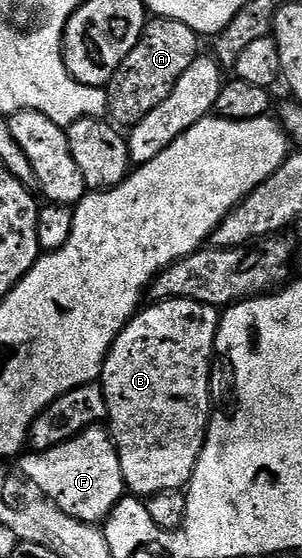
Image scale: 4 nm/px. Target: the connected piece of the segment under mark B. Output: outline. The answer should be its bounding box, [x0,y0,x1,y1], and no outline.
[100,298,220,496]

